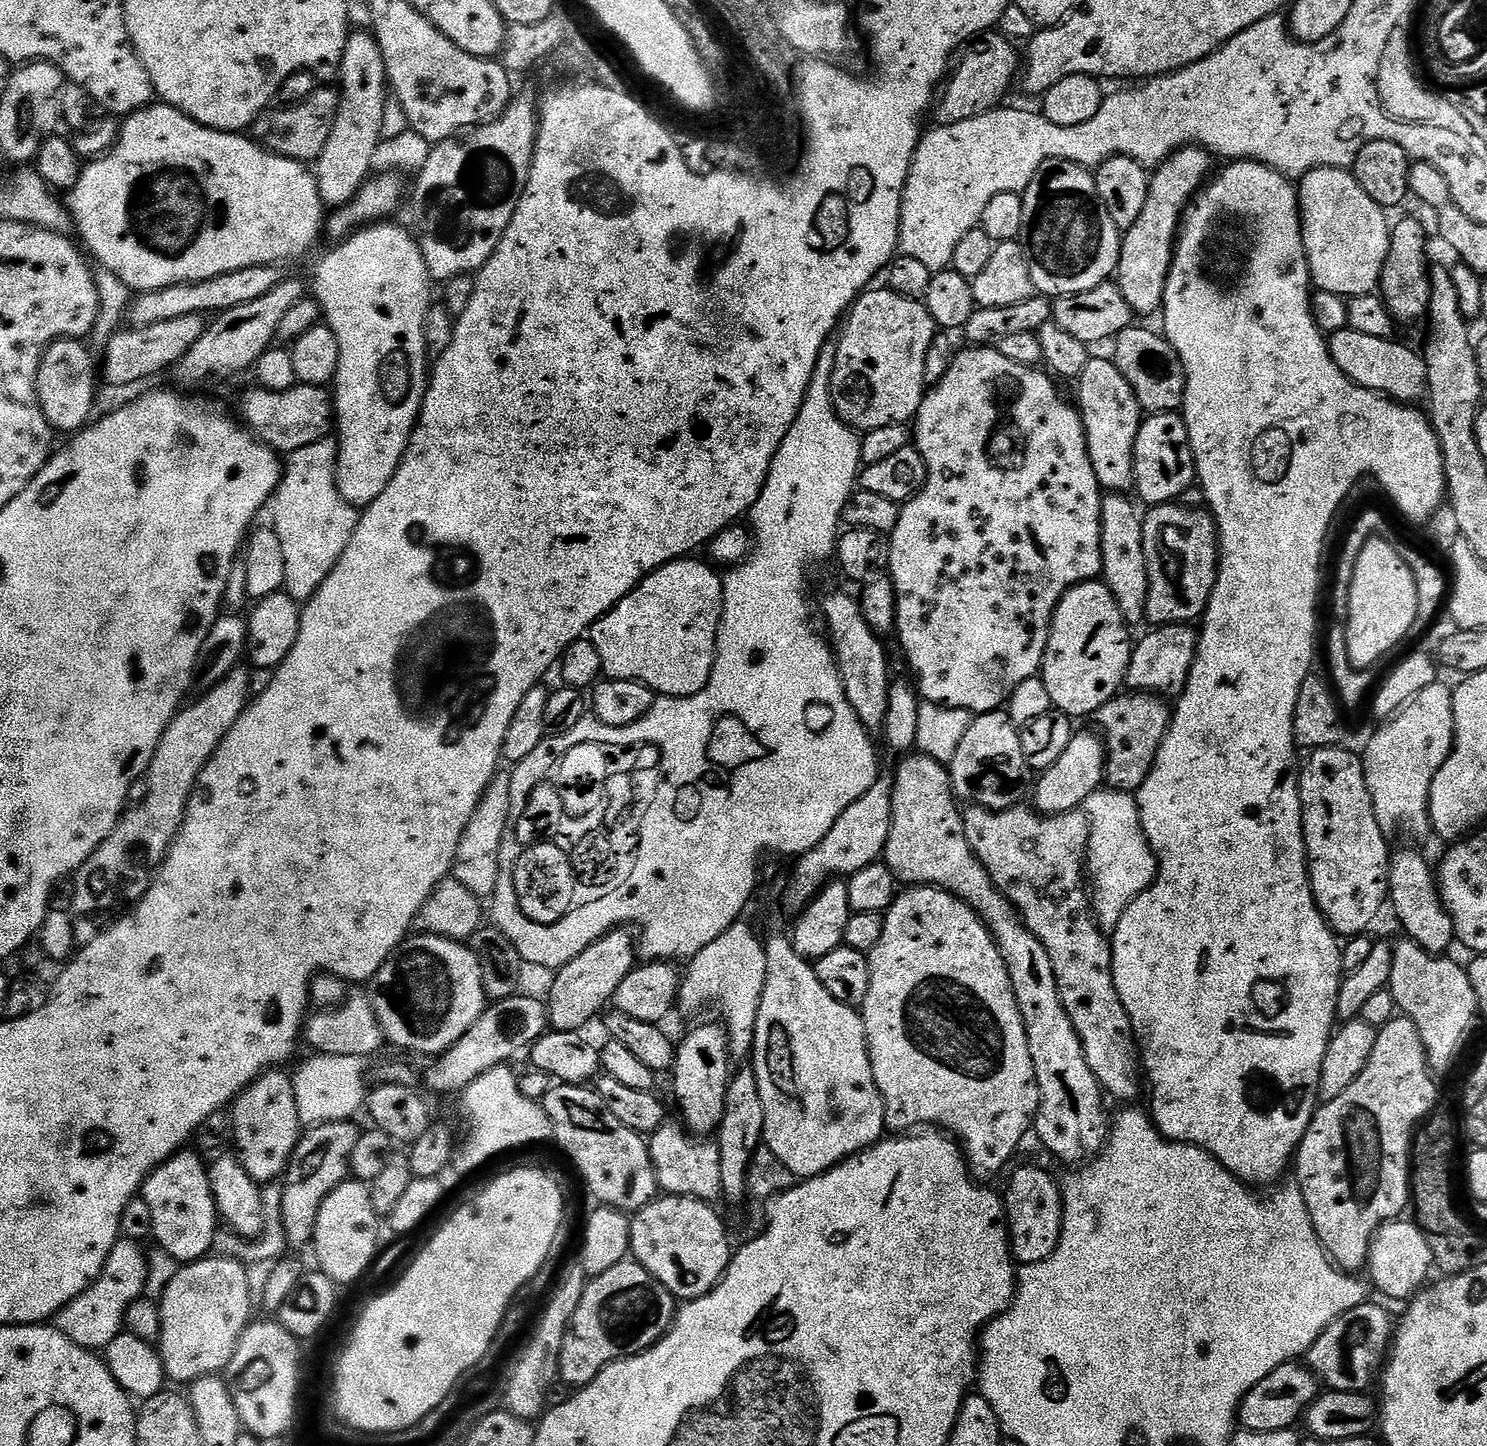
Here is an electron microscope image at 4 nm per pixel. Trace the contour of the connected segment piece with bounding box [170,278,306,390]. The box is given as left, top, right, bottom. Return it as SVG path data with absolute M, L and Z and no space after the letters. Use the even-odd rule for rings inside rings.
M281 279L278 286L274 286L274 290L270 290L270 294L262 294L262 298L254 298L254 302L246 302L242 306L234 306L234 310L226 310L219 313L215 317L216 320L207 325L202 334L202 338L198 338L198 342L194 342L194 346L188 351L182 359L172 365L170 369L170 377L177 389L180 390L196 390L199 384L204 384L208 380L208 376L236 376L239 372L255 369L256 360L262 358L262 354L273 347L274 337L278 330L278 322L282 322L283 316L290 310L290 306L294 306L294 302L305 299L306 284L300 280Z

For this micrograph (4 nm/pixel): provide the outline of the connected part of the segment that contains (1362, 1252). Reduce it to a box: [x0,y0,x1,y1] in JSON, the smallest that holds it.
[1294,1014,1438,1274]

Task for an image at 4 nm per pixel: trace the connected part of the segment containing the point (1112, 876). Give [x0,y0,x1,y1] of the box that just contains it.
[1086,792,1156,930]

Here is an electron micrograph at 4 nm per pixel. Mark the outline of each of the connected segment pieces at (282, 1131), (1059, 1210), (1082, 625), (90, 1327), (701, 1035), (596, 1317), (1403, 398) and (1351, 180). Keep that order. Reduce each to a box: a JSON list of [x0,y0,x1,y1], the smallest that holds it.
[[230,1070,302,1186],[1003,1164,1064,1265],[1042,579,1133,718],[54,1239,148,1350],[670,1023,734,1138],[560,1258,678,1390],[1327,327,1428,402],[1298,168,1390,298]]

